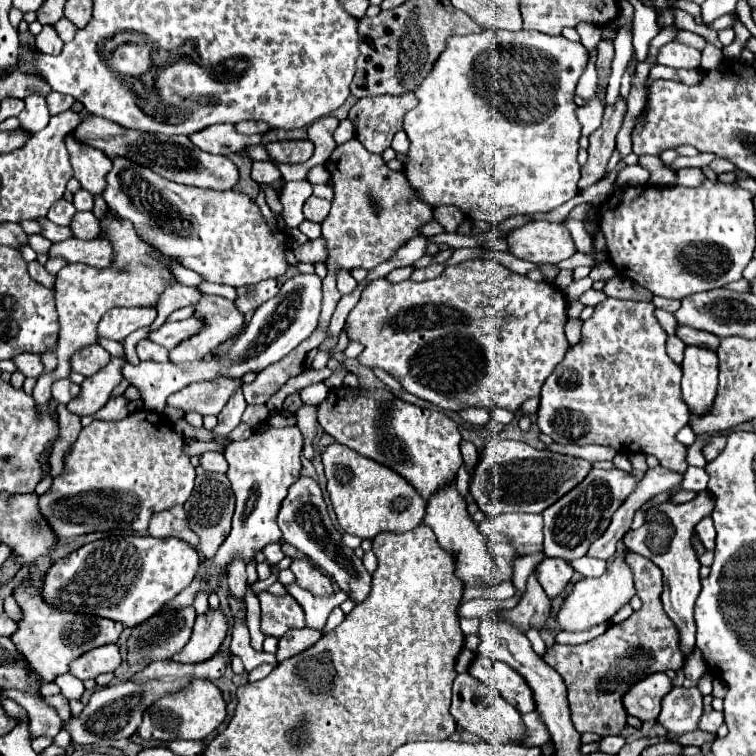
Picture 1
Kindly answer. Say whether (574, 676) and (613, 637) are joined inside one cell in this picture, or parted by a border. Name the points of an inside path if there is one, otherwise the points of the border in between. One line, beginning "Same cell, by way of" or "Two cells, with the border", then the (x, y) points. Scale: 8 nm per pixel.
Same cell, by way of (583, 669), (585, 660)

